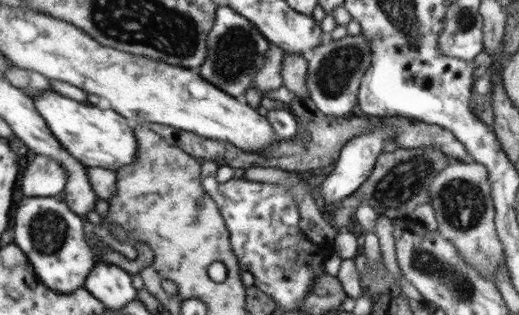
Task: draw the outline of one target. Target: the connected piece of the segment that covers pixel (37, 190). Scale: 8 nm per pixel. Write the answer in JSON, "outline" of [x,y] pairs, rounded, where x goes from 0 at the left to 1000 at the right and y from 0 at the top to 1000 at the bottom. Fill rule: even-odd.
{"outline":[[[67,492],[42,565],[42,616],[48,625],[104,625],[119,613],[131,549],[102,502]]]}

